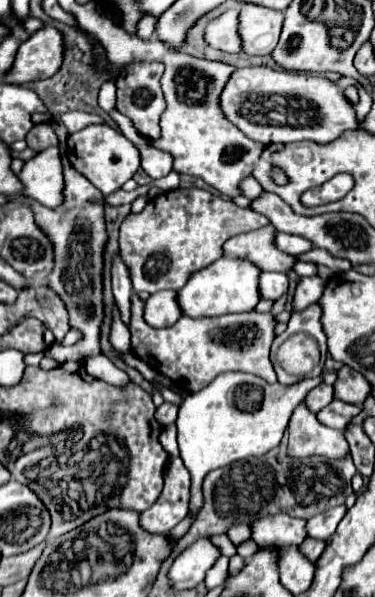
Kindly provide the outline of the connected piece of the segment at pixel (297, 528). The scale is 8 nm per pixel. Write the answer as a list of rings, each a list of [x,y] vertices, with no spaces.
[[[276,514],[276,516],[262,516],[254,522],[250,522],[252,530],[252,540],[258,546],[274,544],[274,546],[290,546],[290,544],[300,544],[306,534],[304,534],[304,520],[292,518],[288,514]]]

